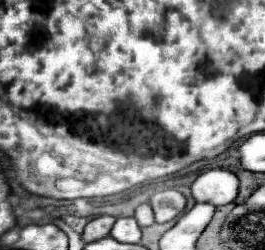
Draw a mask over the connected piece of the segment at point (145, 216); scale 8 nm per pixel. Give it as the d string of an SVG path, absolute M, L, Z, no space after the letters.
M140 204L140 206L136 208L134 218L138 220L140 226L152 226L152 224L154 224L154 212L152 212L152 206L150 206L150 204Z

